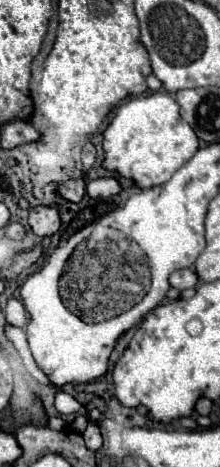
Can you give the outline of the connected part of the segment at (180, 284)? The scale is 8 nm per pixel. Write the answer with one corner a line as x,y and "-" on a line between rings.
184,268
184,270
174,270
168,278
170,286
176,290
184,290
184,288
194,288
198,284
198,276
194,274
194,270

